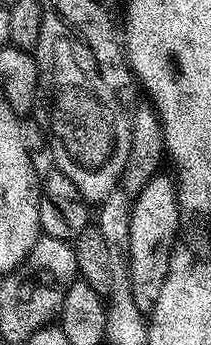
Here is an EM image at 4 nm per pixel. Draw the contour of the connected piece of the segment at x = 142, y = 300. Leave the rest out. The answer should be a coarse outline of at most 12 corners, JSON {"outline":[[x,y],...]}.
{"outline":[[158,173],[129,221],[133,301],[154,309],[180,231],[177,184]]}

